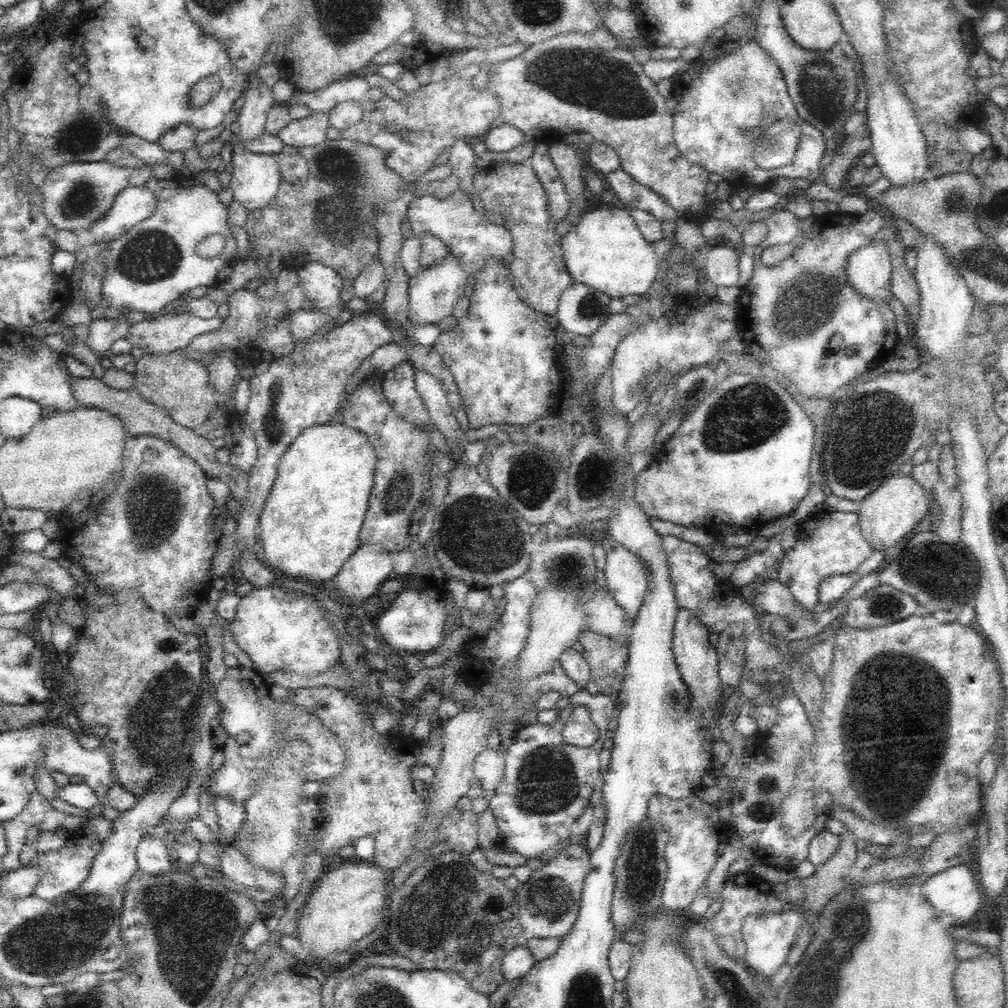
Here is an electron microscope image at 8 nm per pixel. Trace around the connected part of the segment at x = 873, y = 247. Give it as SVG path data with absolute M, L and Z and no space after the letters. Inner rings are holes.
M881 236L871 244L856 249L846 263L847 282L859 294L872 300L888 302L891 291L891 256Z

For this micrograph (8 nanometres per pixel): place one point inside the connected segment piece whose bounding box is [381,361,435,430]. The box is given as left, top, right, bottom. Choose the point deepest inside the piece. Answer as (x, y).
(399, 390)

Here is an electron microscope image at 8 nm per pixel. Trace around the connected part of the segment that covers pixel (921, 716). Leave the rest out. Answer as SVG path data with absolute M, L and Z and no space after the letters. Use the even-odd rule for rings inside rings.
M908 616L906 620L899 620L892 624L879 626L878 628L858 629L847 624L842 624L840 630L836 632L832 666L828 674L822 678L822 700L820 700L819 718L812 723L814 726L814 742L812 750L804 756L804 760L798 764L796 778L792 782L792 788L788 790L788 796L782 802L782 823L786 831L792 836L798 836L804 832L817 819L814 814L814 795L818 792L828 792L834 802L846 807L858 816L872 822L880 824L886 829L894 829L897 832L908 830L914 824L922 824L932 830L934 835L940 836L942 833L954 827L964 828L970 824L976 824L982 820L982 785L978 780L978 765L980 759L994 748L996 736L994 732L998 728L998 712L1001 711L1002 694L1004 694L1002 679L998 674L997 662L994 662L994 651L981 632L975 631L969 625L962 625L957 621L950 624L940 624L932 616ZM955 770L961 772L967 778L965 787L963 785L952 787L949 785L946 776Z

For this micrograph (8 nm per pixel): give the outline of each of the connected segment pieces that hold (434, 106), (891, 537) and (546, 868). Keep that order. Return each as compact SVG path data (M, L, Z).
M451 76L446 80L434 81L420 86L421 88L412 95L406 95L400 102L383 96L377 102L368 100L363 104L362 118L341 132L342 138L349 141L358 141L379 148L385 156L385 163L396 171L400 177L408 182L415 183L433 167L436 158L445 150L448 151L458 140L474 141L484 137L490 130L492 121L500 116L500 100L487 86L484 89L473 88L472 81L462 77Z
M898 474L888 478L884 484L880 484L872 494L862 500L855 510L859 517L862 534L870 543L873 550L887 550L895 546L905 534L911 532L918 523L931 514L930 509L936 504L935 494L920 486L910 474L899 476Z
M582 844L564 846L553 860L536 869L524 884L518 886L515 895L519 906L519 922L528 937L561 940L574 928L580 912L584 883L591 869L590 857L591 853Z

